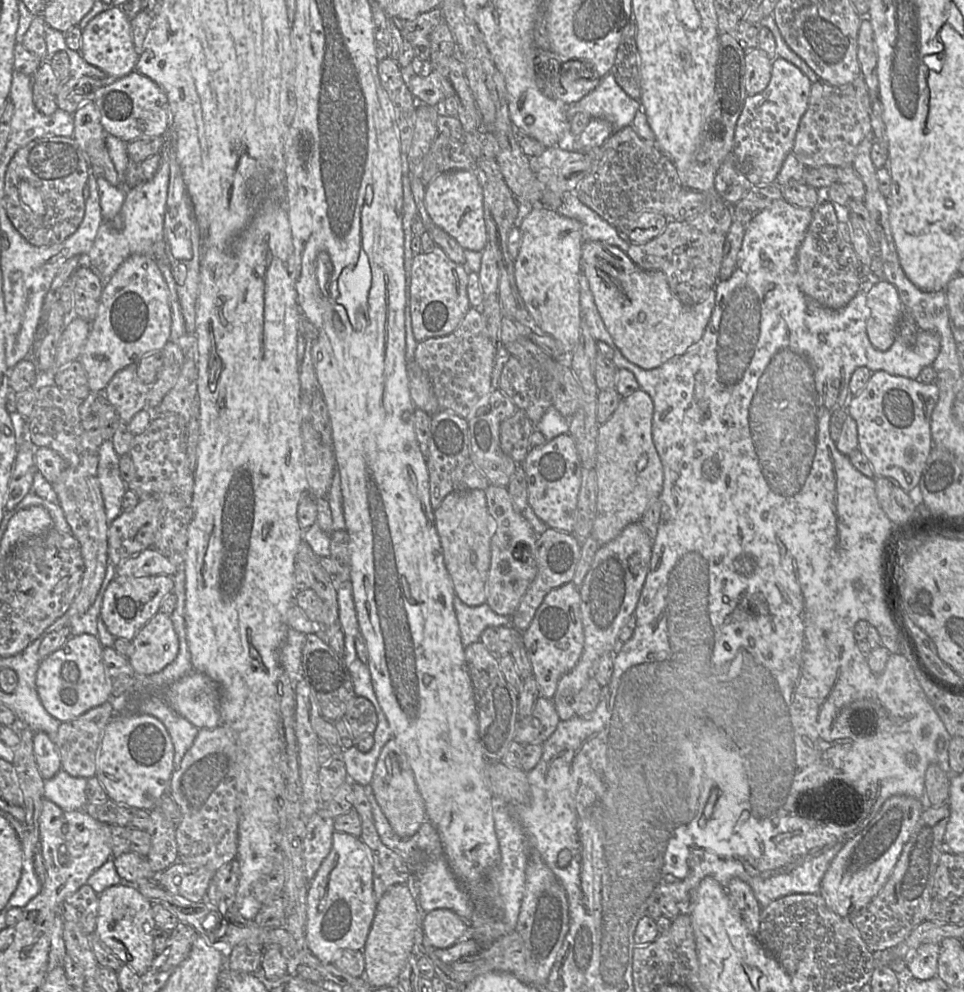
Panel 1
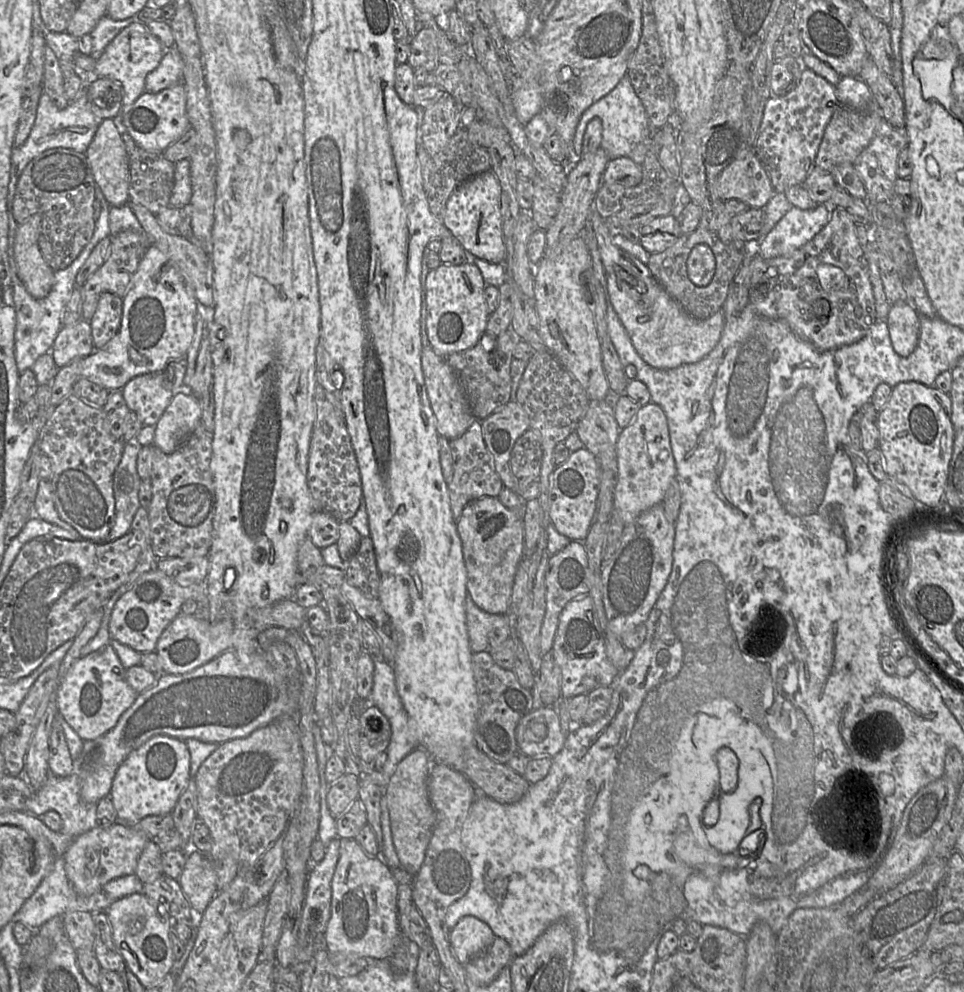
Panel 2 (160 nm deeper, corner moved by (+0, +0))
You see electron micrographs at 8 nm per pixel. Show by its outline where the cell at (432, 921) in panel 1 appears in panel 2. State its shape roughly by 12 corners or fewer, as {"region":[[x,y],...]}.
{"region":[[461,917],[449,933],[460,964],[494,938],[486,923]]}

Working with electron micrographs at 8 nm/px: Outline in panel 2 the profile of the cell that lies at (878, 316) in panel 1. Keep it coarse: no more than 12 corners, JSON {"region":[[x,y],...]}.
{"region":[[905,302],[886,319],[895,353],[909,356],[919,336],[919,315]]}

